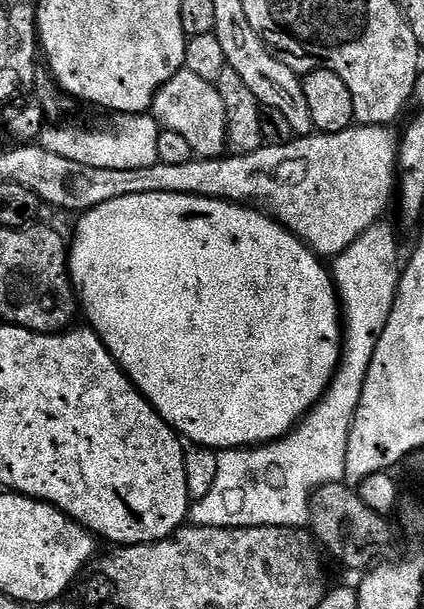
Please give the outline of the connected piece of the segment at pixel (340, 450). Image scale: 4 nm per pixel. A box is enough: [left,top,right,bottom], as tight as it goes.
[189,220,401,528]

